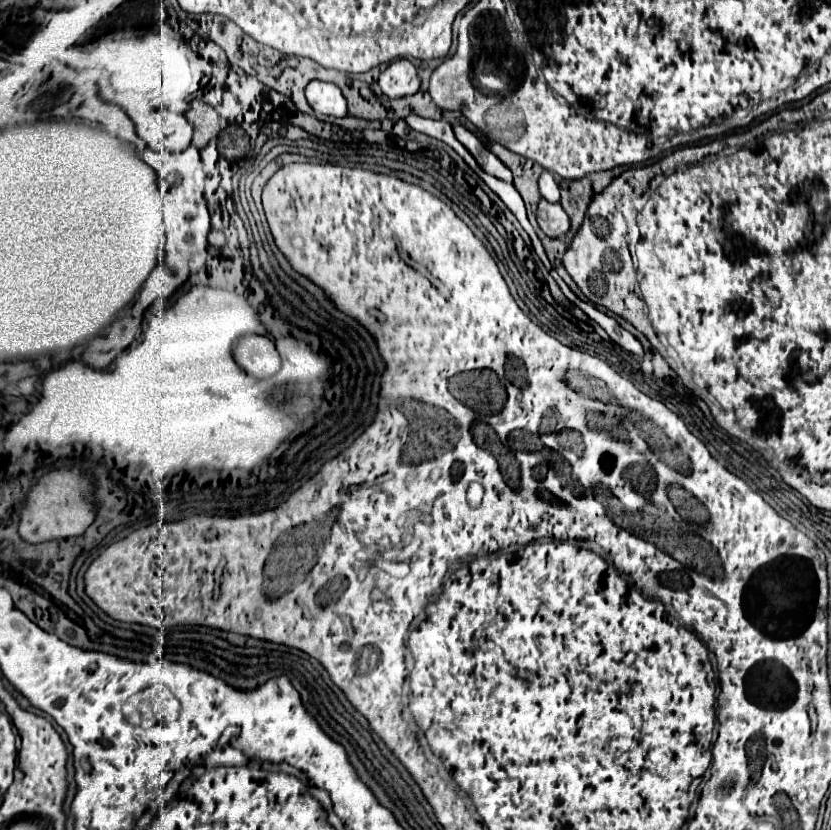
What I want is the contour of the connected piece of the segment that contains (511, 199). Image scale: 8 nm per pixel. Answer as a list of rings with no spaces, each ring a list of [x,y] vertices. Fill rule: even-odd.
[[[483,173],[483,179],[485,179],[485,183],[491,187],[491,191],[497,193],[497,195],[501,197],[501,201],[509,207],[509,211],[517,217],[517,221],[519,221],[521,227],[529,233],[529,237],[537,237],[535,231],[533,231],[533,227],[531,227],[531,223],[529,223],[529,219],[527,219],[525,203],[523,203],[523,199],[521,199],[521,195],[517,193],[517,189],[515,189],[511,183],[505,183],[505,181],[501,181],[501,179],[487,177],[485,173]]]

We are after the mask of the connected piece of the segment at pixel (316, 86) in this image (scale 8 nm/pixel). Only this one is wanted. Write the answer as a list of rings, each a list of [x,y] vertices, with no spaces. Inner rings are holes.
[[[313,79],[305,87],[305,97],[317,113],[333,115],[333,117],[345,117],[347,115],[345,97],[335,83],[325,83],[325,81]]]

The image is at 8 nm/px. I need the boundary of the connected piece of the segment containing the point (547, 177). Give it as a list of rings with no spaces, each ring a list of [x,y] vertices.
[[[543,171],[543,173],[541,173],[539,191],[541,191],[541,195],[543,195],[549,203],[559,203],[559,185],[555,183],[555,179],[553,179],[553,175],[551,175],[549,171]]]

